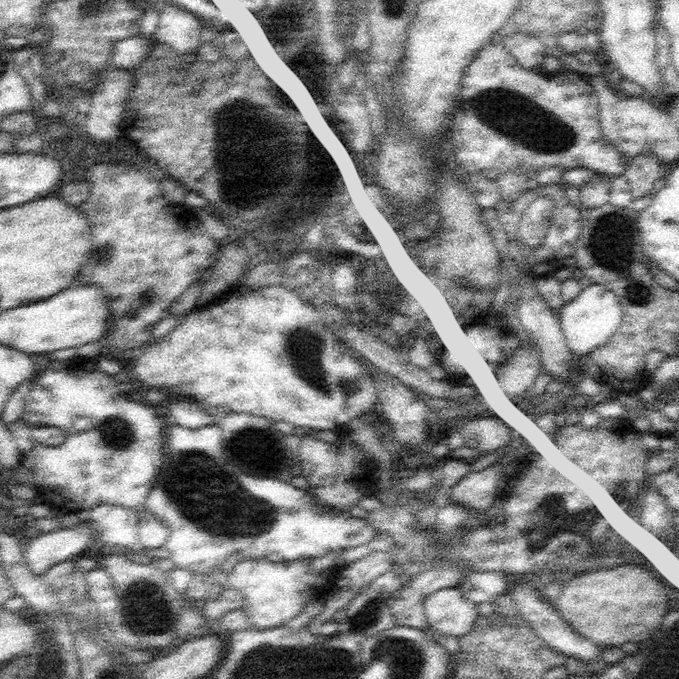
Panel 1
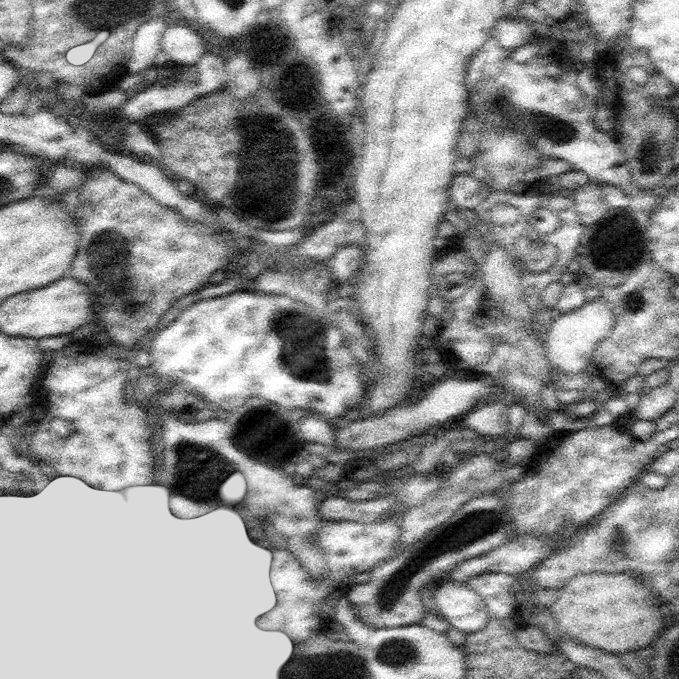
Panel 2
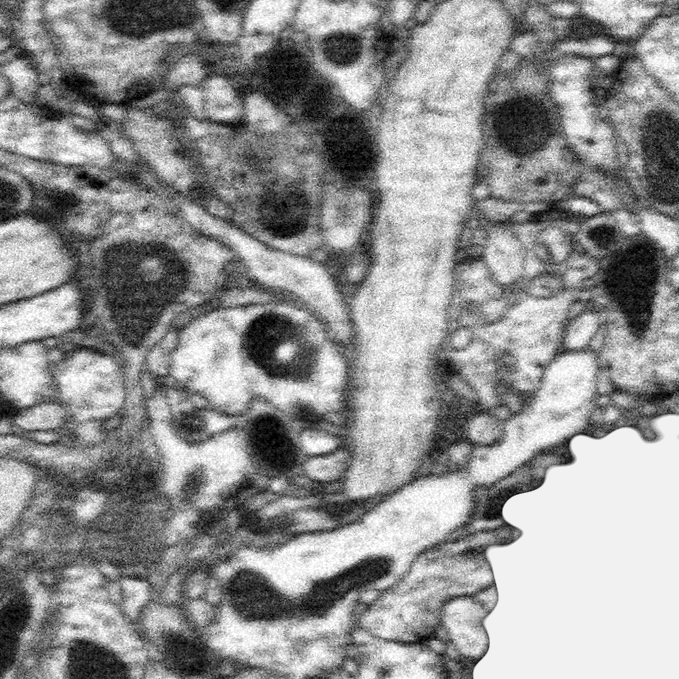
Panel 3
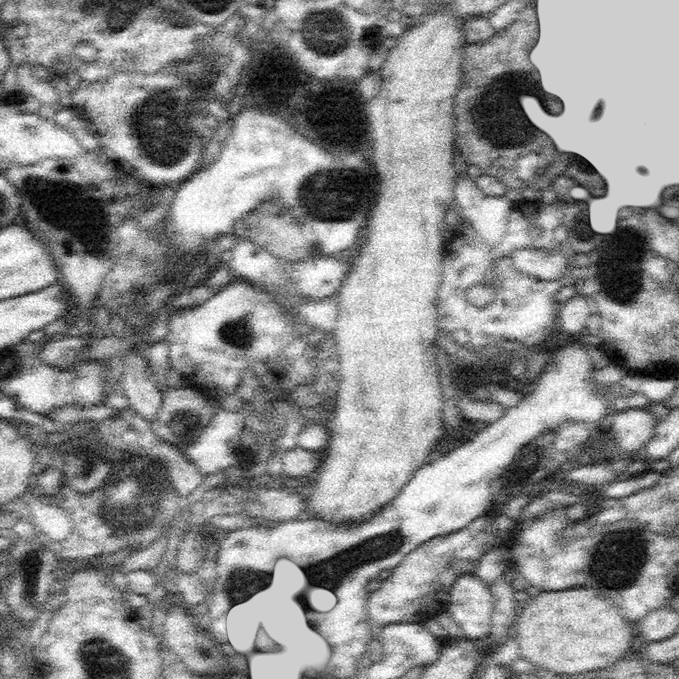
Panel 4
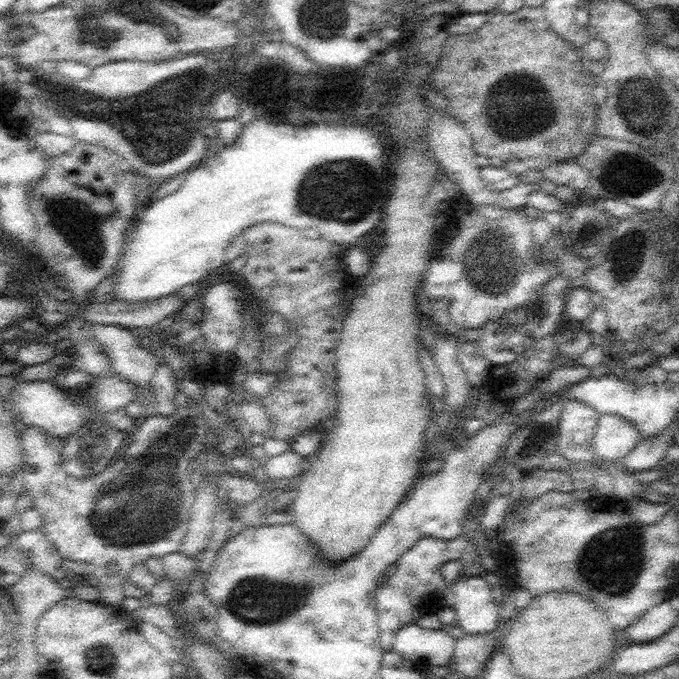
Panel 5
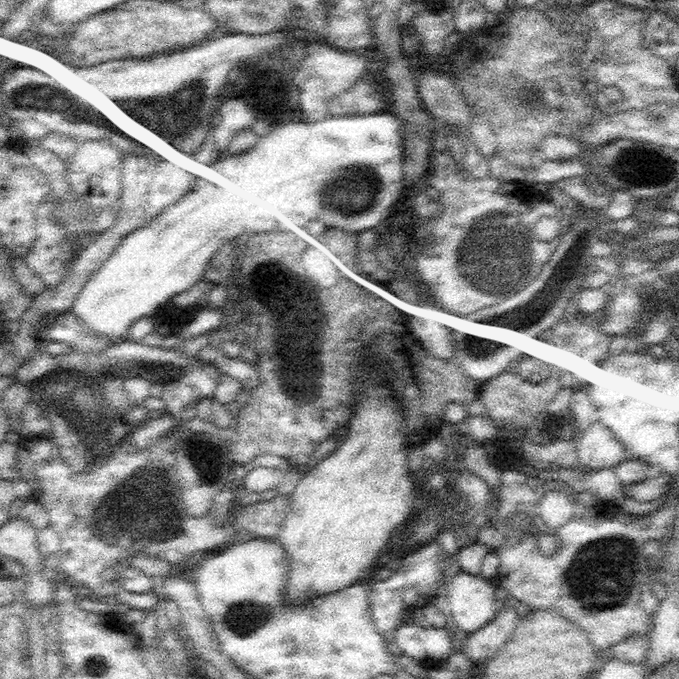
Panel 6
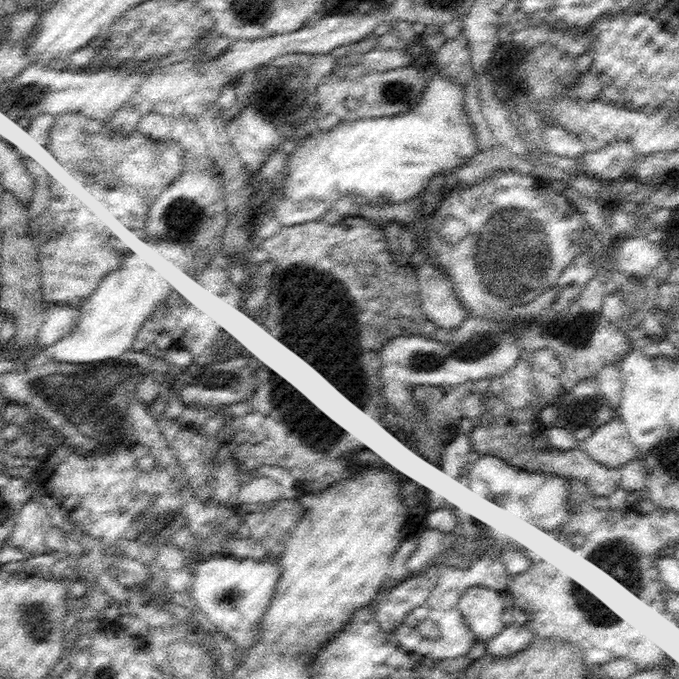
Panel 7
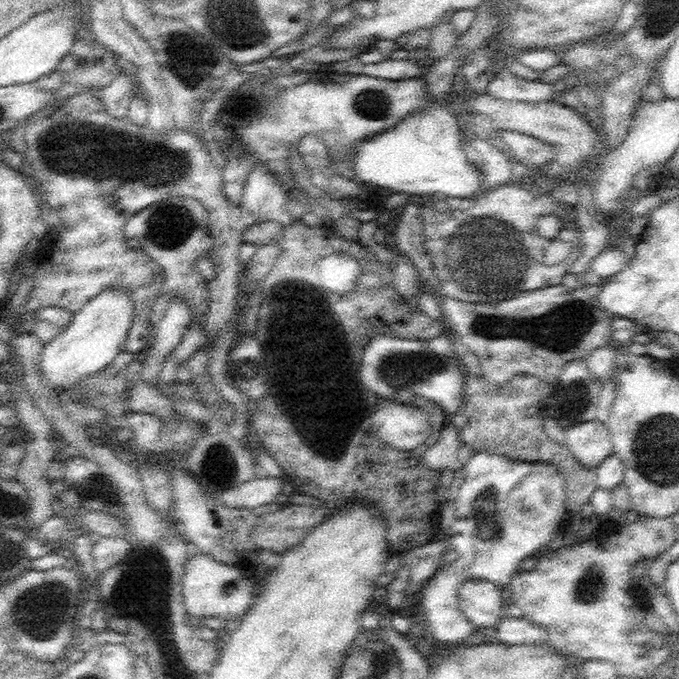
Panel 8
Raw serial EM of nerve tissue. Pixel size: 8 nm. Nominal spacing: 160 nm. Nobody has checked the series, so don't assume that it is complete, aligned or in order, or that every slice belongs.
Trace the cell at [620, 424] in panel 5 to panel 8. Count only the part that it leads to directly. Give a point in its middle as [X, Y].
[591, 443]

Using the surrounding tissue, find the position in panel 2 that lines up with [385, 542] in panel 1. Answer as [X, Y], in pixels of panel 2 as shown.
[394, 537]

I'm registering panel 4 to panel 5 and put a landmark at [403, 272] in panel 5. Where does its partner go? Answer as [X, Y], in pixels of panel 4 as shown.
[404, 273]

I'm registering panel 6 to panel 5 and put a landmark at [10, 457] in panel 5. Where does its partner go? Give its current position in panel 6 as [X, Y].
[6, 465]

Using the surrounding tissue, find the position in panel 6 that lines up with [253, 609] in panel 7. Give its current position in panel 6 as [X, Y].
[242, 609]

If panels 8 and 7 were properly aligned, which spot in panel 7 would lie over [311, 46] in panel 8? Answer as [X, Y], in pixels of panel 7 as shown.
[333, 33]

